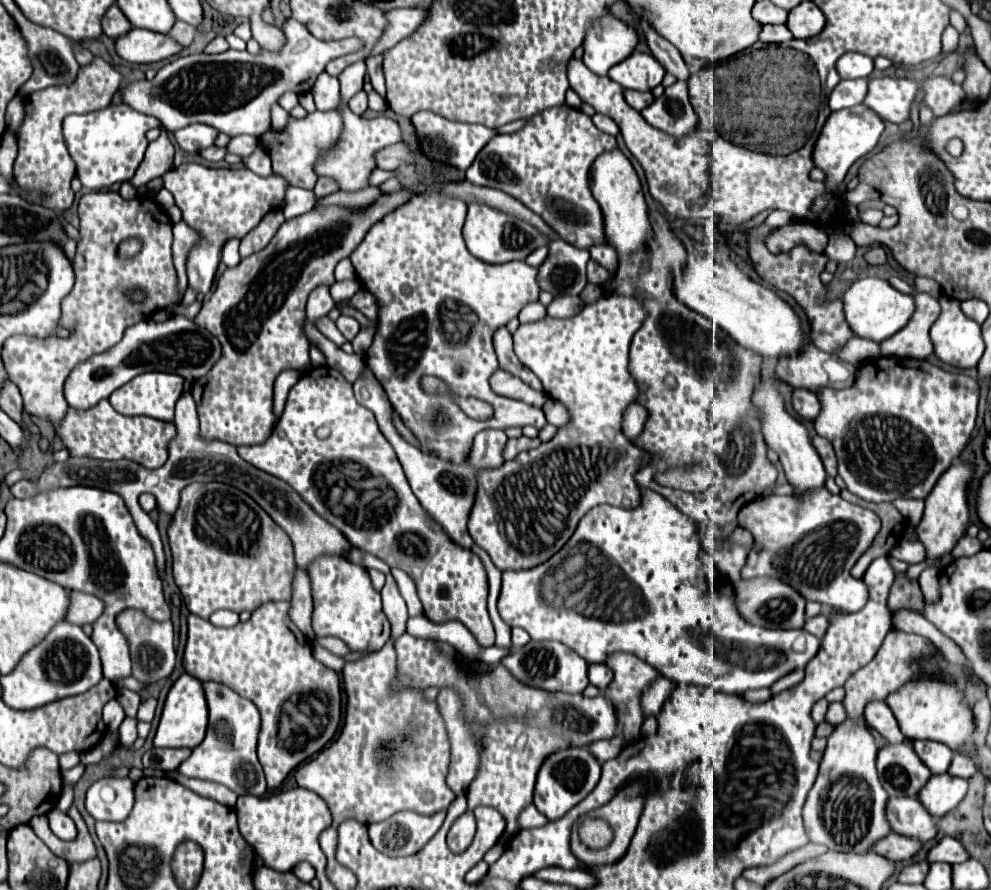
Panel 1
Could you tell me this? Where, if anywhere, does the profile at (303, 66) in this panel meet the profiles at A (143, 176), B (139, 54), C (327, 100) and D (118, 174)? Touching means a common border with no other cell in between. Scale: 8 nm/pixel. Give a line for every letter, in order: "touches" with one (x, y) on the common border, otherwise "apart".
A: touches (166, 130)
B: touches (171, 58)
C: touches (316, 79)
D: touches (141, 112)

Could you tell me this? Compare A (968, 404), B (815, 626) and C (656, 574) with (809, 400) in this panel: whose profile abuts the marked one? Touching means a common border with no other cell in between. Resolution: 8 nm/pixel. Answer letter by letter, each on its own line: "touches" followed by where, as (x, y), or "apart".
A: touches (820, 406)
B: apart
C: apart

